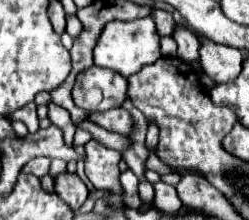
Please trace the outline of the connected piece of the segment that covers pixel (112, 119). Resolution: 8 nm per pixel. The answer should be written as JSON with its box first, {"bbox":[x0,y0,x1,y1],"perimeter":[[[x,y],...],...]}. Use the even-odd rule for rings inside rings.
{"bbox":[89,108,133,134],"perimeter":[[[113,108],[107,112],[91,112],[89,120],[119,134],[131,134],[131,128],[133,128],[133,118],[129,116],[125,108]]]}

